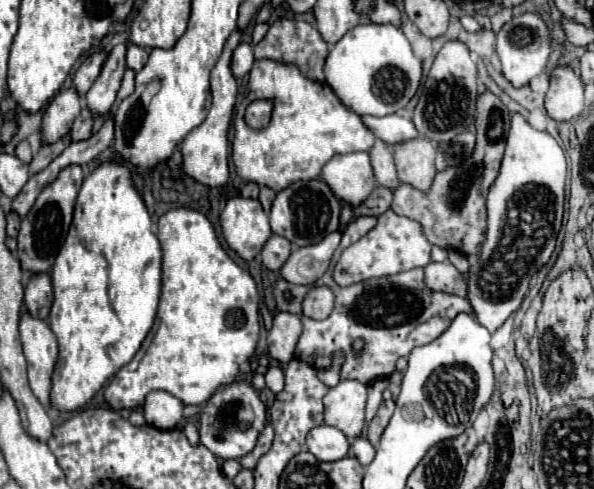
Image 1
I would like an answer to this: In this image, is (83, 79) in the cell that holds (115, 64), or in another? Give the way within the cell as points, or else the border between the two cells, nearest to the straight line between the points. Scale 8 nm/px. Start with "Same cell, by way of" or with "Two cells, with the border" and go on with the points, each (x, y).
Two cells, with the border (83, 97), (91, 88), (93, 82), (99, 77), (103, 64), (108, 58), (108, 53)

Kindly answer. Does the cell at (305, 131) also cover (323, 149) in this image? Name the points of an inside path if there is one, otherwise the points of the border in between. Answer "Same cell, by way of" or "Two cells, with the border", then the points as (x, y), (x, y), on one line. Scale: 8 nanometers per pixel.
Same cell, by way of (315, 139)

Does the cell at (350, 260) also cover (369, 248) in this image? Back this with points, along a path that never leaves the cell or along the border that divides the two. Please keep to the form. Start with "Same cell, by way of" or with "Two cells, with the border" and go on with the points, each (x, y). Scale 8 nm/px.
Same cell, by way of (359, 255)

